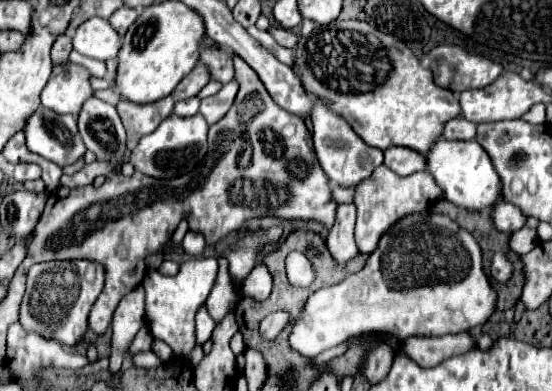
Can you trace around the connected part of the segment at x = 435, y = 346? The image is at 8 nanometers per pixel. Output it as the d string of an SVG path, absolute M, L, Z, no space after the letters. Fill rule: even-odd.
M471 333L461 335L443 335L441 339L429 339L429 337L417 337L403 341L403 351L415 359L421 367L433 367L449 357L463 355L467 351L477 349L475 339Z

